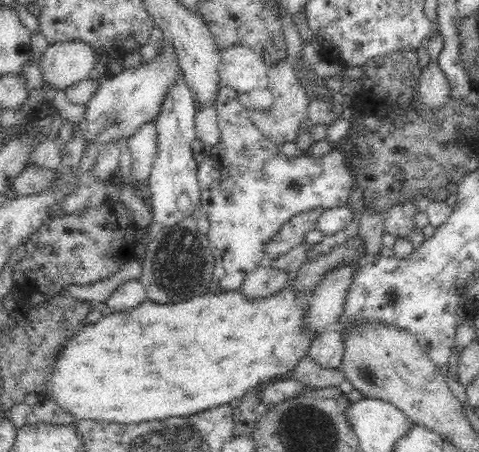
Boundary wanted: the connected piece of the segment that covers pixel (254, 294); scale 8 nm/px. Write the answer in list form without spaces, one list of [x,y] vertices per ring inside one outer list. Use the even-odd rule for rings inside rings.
[[[266,263],[260,264],[244,278],[239,291],[250,301],[266,299],[287,287],[287,273],[287,271],[271,269]]]

